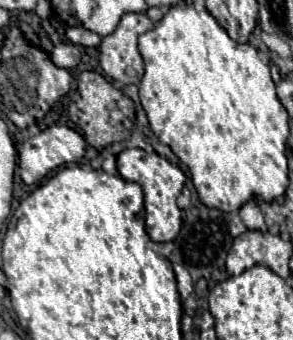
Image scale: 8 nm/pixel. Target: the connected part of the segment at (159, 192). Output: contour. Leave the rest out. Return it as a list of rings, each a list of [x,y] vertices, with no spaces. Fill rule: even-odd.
[[[123,149],[117,155],[117,171],[125,181],[139,183],[145,193],[145,229],[155,243],[173,241],[181,229],[181,209],[177,207],[177,195],[183,189],[185,175],[177,165],[159,157],[155,151],[147,153],[143,149]]]

